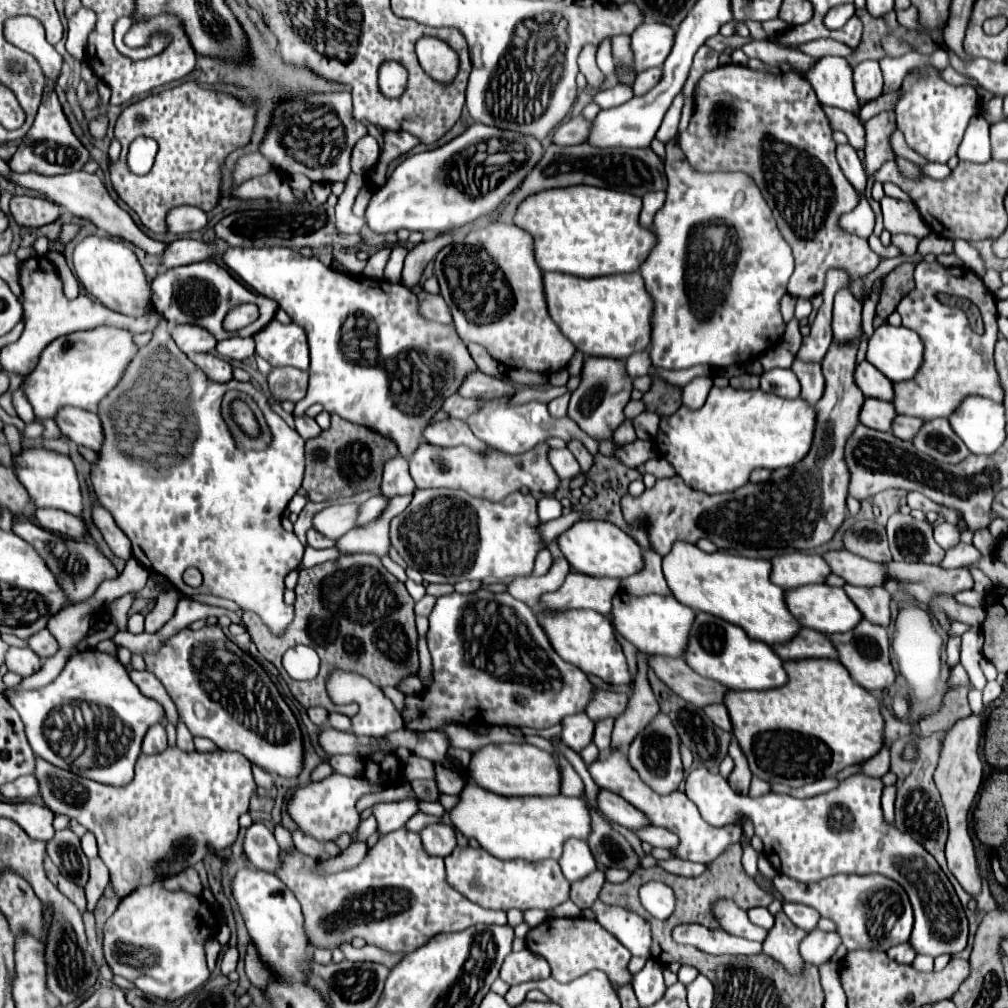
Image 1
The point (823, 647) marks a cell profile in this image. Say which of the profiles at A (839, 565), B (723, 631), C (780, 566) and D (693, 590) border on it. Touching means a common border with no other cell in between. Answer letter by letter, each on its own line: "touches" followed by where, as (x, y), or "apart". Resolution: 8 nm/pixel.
A: apart
B: touches (778, 654)
C: apart
D: touches (788, 640)

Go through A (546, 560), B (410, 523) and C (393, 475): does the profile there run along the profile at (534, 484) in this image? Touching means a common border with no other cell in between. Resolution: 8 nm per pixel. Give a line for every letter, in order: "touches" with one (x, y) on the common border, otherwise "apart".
A: apart
B: touches (469, 493)
C: touches (410, 474)

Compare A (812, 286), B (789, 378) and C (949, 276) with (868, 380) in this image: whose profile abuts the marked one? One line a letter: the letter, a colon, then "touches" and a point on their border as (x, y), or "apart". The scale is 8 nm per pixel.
A: apart
B: apart
C: touches (894, 392)

